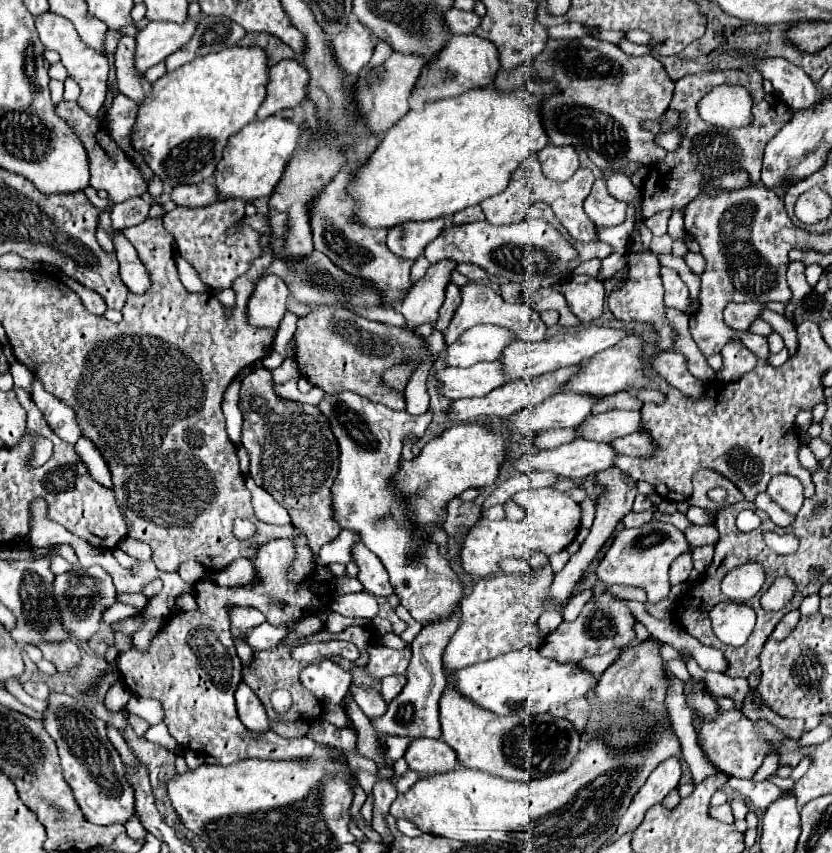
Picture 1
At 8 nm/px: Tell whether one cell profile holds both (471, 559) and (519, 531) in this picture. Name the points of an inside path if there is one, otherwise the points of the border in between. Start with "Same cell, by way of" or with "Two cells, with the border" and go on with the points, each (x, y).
Same cell, by way of (472, 560)

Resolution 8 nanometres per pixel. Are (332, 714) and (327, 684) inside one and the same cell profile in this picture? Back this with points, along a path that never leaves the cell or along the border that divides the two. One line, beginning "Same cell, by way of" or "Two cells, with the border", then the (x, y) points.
Two cells, with the border (324, 704), (342, 704)

